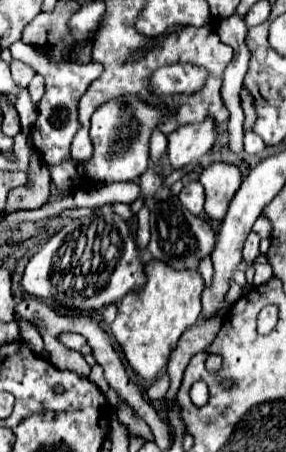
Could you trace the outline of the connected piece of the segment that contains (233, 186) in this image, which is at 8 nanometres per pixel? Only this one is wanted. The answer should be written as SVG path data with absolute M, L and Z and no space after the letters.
M213 163L207 169L203 169L199 181L205 187L205 213L207 213L207 217L221 221L227 213L233 193L241 185L239 167L229 165L229 163Z

